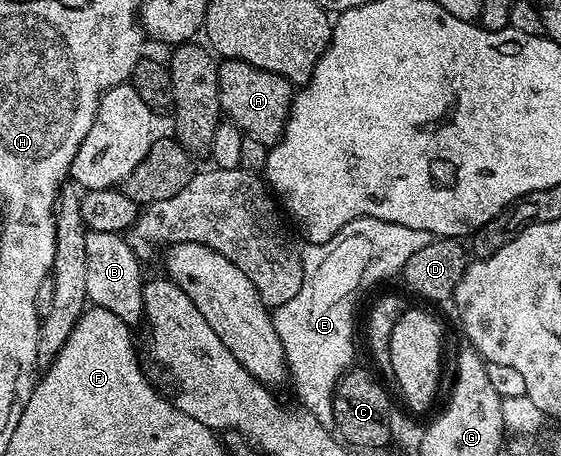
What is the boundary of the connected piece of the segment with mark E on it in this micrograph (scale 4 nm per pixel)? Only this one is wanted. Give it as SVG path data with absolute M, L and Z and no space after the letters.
M355 219L350 221L350 225L346 225L342 229L338 229L336 236L325 243L308 243L302 251L304 260L304 285L298 297L294 297L290 301L286 301L286 305L282 310L276 309L272 311L272 320L274 321L274 329L278 333L278 337L282 341L282 349L284 350L284 360L288 363L288 373L291 382L296 382L296 395L300 398L299 406L303 410L308 411L311 415L326 428L331 428L334 424L334 409L332 408L332 394L336 392L336 382L353 366L352 358L356 355L356 339L352 334L356 331L356 302L360 299L360 290L364 287L364 278L367 277L372 283L380 283L383 279L388 279L391 275L399 276L404 270L406 261L410 261L410 257L414 257L414 253L424 246L430 245L433 235L426 233L422 229L406 229L406 225L394 225L390 221L378 221L377 219Z

